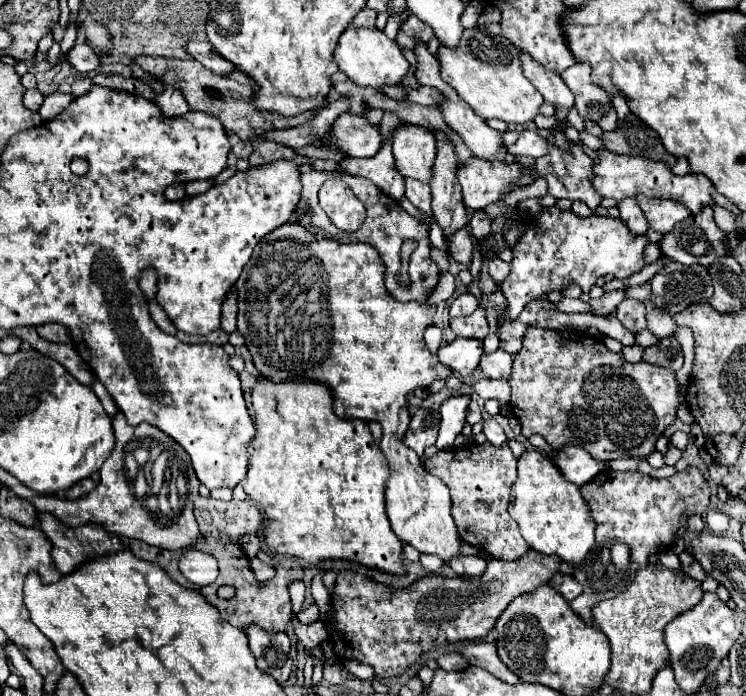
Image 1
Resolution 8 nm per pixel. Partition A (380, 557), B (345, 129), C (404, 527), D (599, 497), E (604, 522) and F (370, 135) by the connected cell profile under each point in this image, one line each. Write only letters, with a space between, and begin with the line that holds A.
A
B F
C
D E

